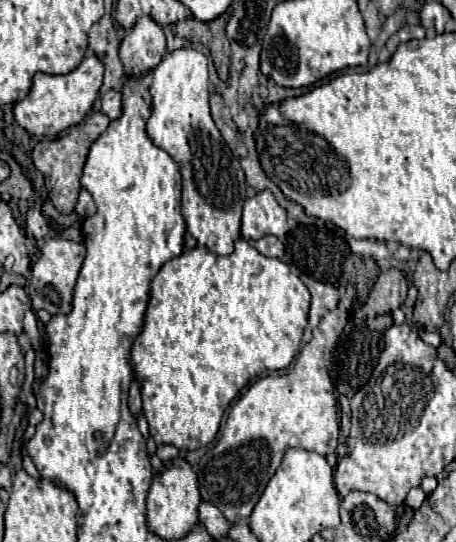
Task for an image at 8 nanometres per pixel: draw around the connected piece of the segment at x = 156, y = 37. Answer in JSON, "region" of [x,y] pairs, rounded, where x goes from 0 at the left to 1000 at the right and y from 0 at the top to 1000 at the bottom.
{"region":[[[325,30],[307,33],[263,81],[263,114],[276,140],[333,133],[364,100],[364,70],[355,52]]]}

